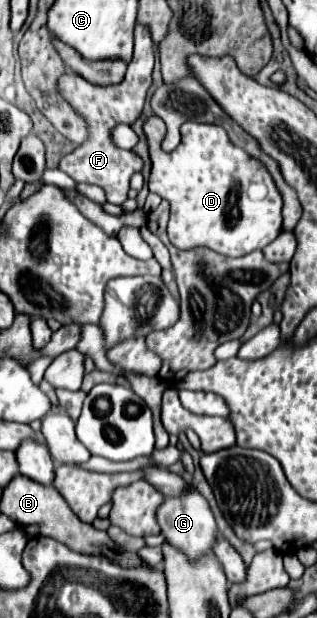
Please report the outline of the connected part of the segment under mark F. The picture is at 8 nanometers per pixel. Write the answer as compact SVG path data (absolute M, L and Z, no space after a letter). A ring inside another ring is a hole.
M137 25L135 27L133 57L129 61L127 73L125 73L125 77L123 77L121 83L109 85L109 87L101 87L101 85L89 83L87 79L83 79L81 75L71 73L71 71L67 71L65 75L61 75L59 81L57 81L59 95L71 105L71 109L79 117L85 119L87 131L89 131L87 139L75 151L71 151L69 155L65 155L59 161L57 167L61 171L65 171L75 181L99 185L105 191L107 201L113 203L113 205L119 205L119 207L127 201L129 179L131 179L131 175L135 171L141 171L143 161L135 153L119 151L111 143L109 131L117 123L131 125L141 115L141 109L143 109L143 103L145 103L145 95L147 95L147 89L151 85L151 71L153 71L153 39L151 39L151 31L145 25Z

